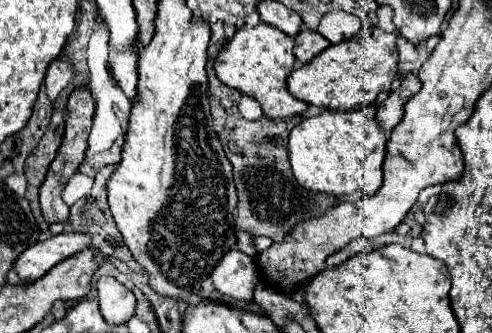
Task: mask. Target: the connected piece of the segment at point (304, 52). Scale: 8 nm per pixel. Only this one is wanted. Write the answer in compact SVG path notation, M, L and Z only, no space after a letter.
M301 29L295 37L293 53L299 63L309 63L315 55L319 55L323 49L327 49L327 45L329 45L329 41L323 35L319 35L317 31Z

